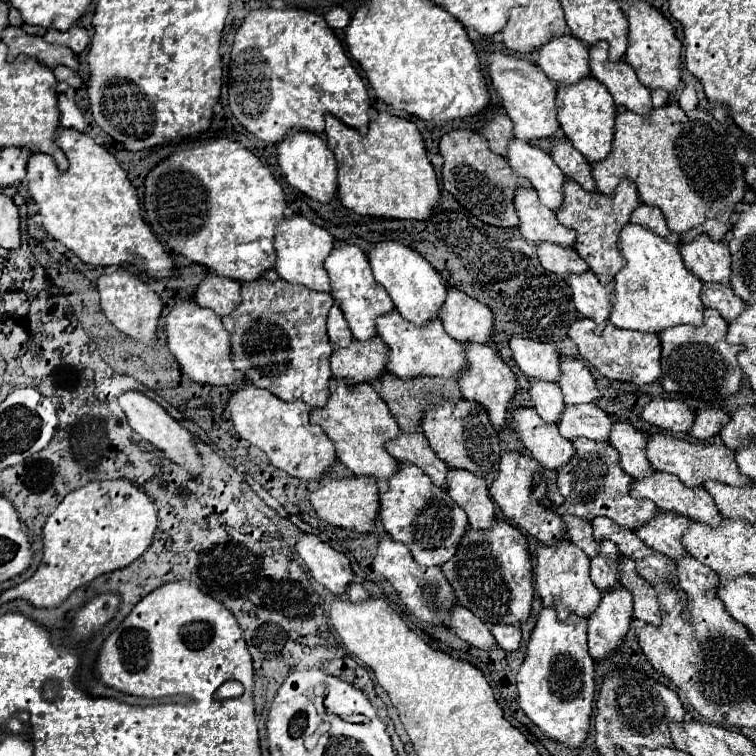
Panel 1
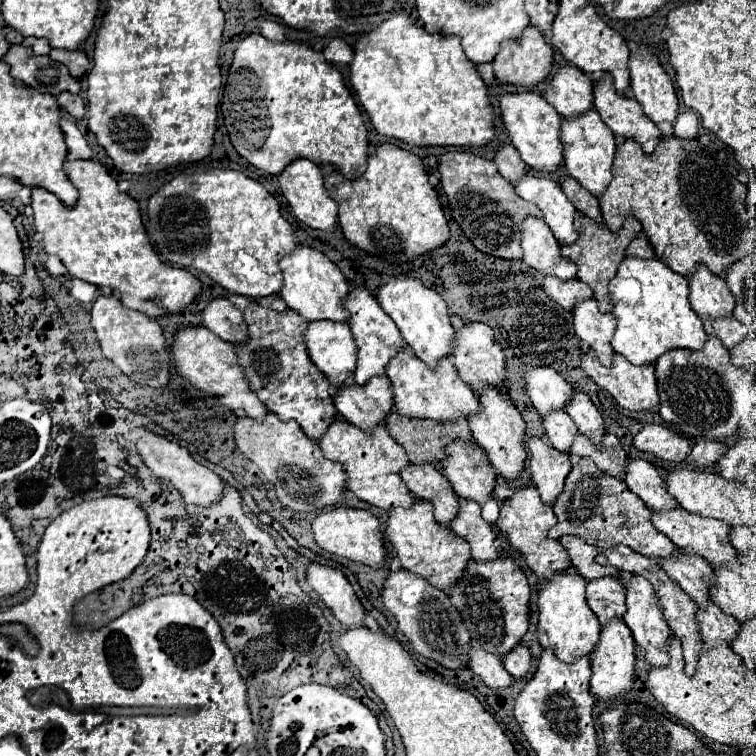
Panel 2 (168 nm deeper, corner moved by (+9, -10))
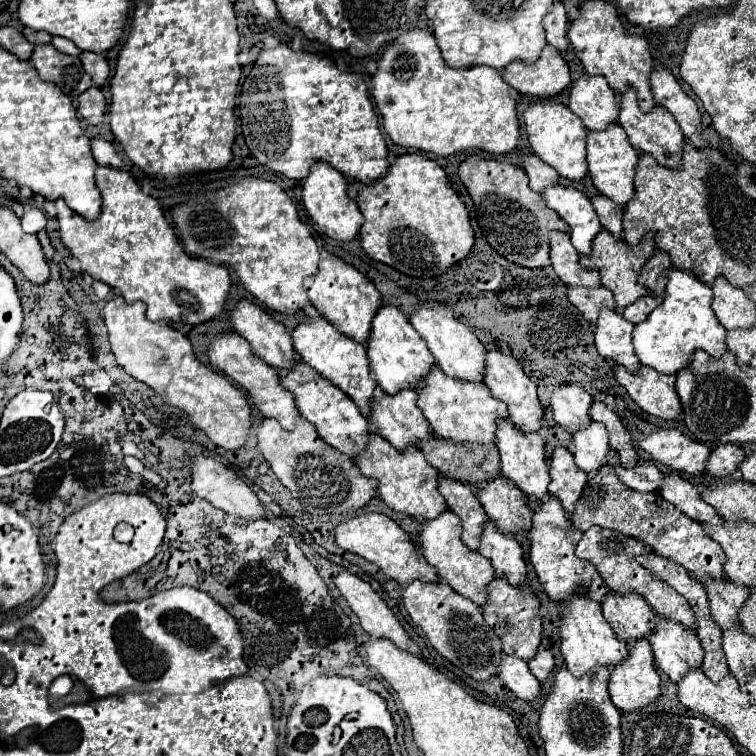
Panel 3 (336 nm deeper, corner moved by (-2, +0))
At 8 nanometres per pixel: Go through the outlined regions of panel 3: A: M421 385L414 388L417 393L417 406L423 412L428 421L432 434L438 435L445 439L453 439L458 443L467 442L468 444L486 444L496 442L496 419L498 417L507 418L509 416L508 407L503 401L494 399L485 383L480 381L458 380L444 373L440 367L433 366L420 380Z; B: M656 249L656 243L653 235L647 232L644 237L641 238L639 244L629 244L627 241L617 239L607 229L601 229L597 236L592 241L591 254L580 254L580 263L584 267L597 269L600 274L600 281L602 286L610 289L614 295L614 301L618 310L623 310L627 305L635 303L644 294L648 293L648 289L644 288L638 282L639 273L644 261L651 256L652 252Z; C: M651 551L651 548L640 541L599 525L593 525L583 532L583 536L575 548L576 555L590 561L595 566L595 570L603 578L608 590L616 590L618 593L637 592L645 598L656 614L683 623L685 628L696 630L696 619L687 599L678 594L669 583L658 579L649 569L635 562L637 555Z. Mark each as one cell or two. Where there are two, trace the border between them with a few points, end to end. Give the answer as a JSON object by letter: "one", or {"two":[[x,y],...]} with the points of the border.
{"A":"one","B":"one","C":"one"}

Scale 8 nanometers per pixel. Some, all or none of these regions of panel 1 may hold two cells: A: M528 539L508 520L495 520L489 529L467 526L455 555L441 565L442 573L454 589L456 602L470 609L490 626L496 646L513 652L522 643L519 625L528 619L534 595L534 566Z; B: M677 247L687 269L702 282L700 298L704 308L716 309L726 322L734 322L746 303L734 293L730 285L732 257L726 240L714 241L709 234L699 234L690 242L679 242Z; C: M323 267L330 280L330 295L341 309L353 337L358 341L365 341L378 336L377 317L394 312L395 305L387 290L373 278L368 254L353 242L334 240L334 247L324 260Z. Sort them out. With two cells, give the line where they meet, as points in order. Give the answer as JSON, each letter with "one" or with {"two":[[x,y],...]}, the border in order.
{"A":{"two":[[490,626],[494,623],[516,624],[518,626]]},"B":{"two":[[702,282],[711,281],[729,284]]},"C":"one"}

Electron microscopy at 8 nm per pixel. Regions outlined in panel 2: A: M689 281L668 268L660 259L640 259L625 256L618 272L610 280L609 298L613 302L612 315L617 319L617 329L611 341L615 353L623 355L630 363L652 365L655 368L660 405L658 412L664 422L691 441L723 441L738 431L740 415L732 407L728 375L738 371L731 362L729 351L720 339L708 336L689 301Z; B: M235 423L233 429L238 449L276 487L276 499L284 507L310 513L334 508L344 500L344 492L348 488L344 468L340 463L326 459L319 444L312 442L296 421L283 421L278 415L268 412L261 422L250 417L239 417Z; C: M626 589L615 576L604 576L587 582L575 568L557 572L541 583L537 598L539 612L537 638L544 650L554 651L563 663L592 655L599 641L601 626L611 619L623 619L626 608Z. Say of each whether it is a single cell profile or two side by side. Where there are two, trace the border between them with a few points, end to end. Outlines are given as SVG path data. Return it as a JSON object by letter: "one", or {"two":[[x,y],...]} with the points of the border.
{"A":{"two":[[709,336],[700,350],[672,348],[667,350],[653,365]]},"B":"one","C":{"two":[[587,582],[584,592],[585,601],[600,626]]}}

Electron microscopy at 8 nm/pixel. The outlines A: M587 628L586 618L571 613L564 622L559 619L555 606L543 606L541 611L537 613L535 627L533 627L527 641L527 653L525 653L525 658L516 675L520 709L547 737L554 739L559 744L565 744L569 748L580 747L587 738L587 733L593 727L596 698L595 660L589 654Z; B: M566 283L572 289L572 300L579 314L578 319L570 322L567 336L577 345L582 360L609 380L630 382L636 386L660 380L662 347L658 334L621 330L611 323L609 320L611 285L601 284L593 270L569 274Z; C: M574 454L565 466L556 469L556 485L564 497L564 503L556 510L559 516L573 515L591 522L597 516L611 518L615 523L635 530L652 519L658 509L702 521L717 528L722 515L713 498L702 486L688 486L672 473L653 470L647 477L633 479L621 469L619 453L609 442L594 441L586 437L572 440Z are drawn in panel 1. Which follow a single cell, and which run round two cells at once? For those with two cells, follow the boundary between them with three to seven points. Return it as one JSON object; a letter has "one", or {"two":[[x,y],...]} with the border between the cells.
{"A":"one","B":{"two":[[579,317],[591,319],[595,323],[595,330],[598,333],[608,319]]},"C":{"two":[[633,479],[629,485],[628,492],[636,498],[644,497],[650,499],[658,508]]}}

